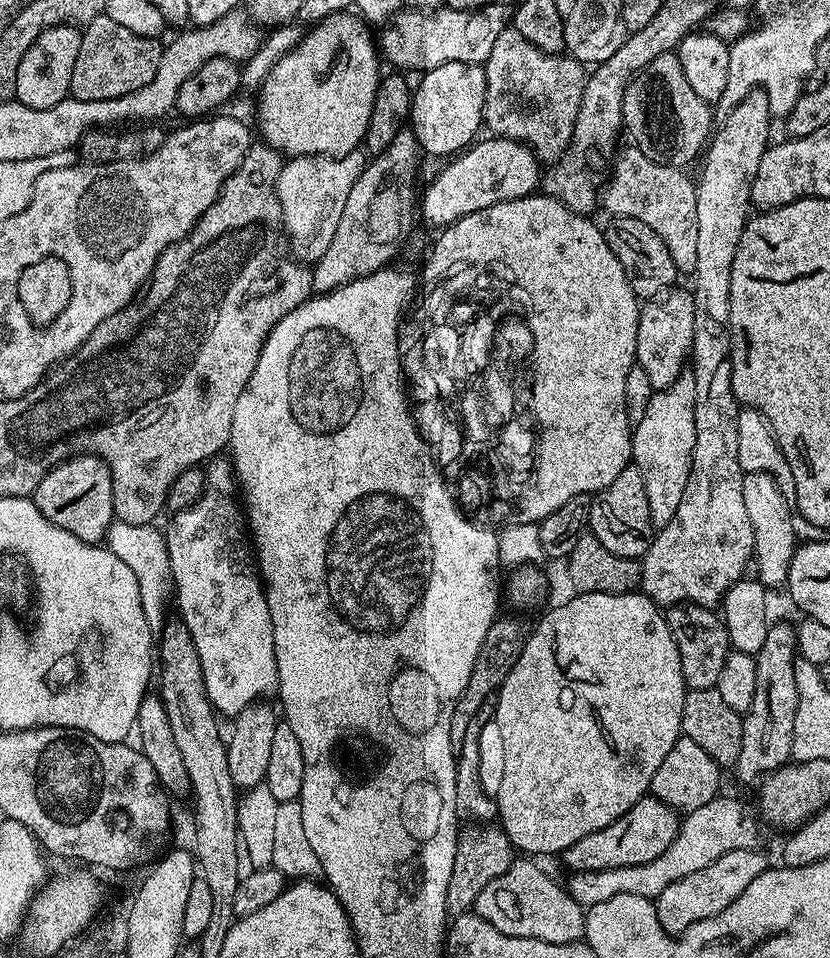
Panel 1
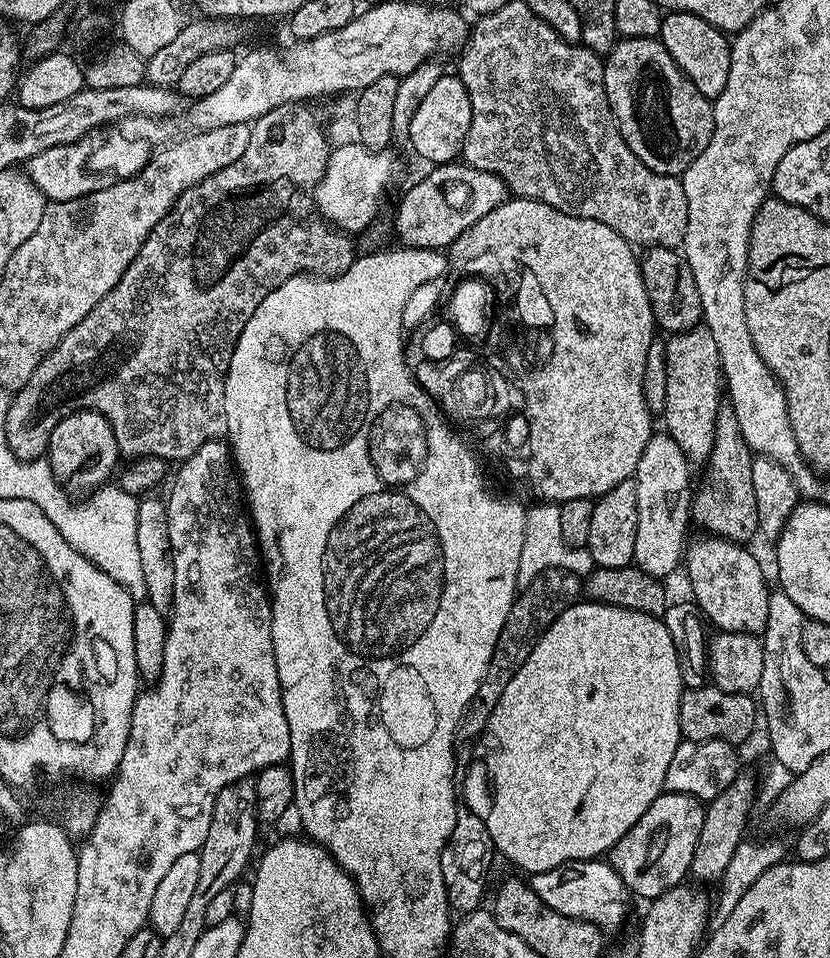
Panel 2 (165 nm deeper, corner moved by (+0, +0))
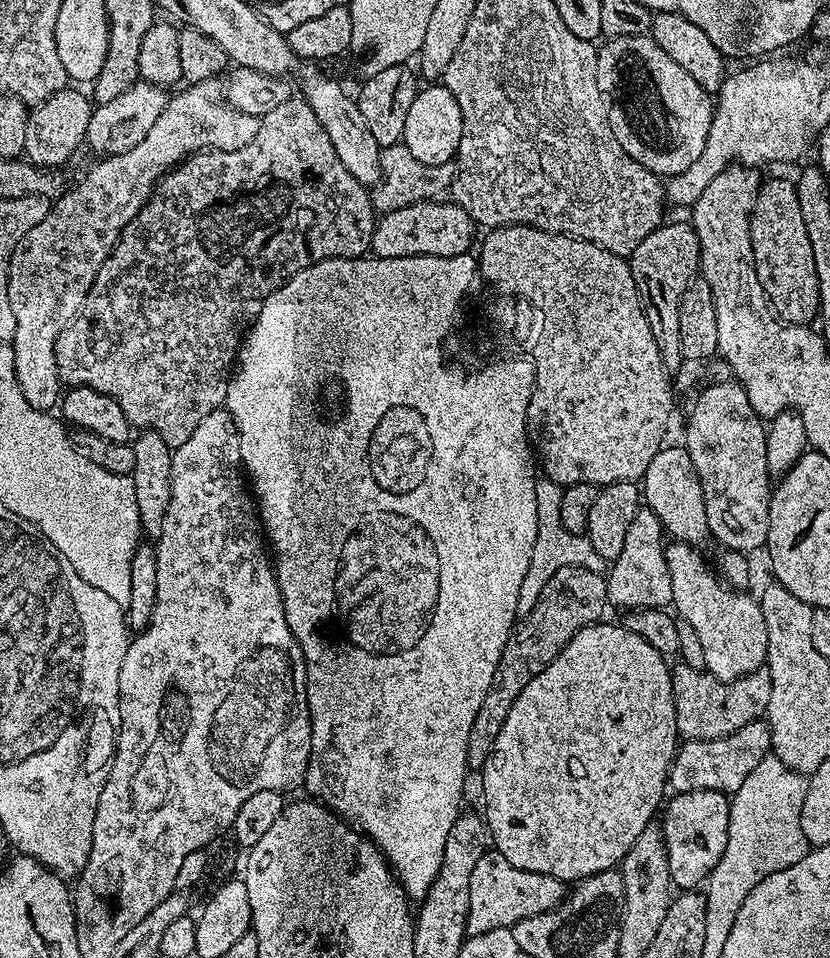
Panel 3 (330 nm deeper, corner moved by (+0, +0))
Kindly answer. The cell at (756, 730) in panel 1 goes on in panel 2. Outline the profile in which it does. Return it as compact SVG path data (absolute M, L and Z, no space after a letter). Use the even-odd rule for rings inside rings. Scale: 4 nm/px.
M741 774L734 778L734 782L730 782L730 786L726 786L726 790L722 790L722 794L718 794L718 798L707 801L704 810L704 821L702 822L702 834L698 834L698 846L694 846L694 858L690 862L691 879L701 880L701 882L696 881L701 885L712 883L712 885L715 885L724 879L724 871L726 866L730 866L730 858L734 858L734 850L738 850L740 841L745 839L744 826L748 822L748 811L751 810L756 796L758 800L757 777Z

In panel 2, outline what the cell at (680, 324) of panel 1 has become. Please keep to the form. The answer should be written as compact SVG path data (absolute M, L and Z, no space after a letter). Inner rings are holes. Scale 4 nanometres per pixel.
M703 326L667 337L666 354L666 406L662 419L667 435L678 442L693 465L703 465L714 446L716 415L722 403L722 373L720 355L714 334Z

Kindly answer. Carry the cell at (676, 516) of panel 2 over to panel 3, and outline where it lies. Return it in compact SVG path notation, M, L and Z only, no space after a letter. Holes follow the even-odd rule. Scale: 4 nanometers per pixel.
M641 506L638 514L634 514L634 522L630 522L630 531L626 533L626 543L622 545L622 554L618 554L618 558L611 561L606 573L609 605L617 604L620 610L667 609L671 605L672 587L664 557L665 547L666 533L659 518L651 509Z

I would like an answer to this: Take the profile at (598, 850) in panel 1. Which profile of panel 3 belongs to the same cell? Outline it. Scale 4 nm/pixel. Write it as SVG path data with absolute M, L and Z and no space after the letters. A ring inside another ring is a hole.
M718 790L678 792L663 805L664 846L672 883L677 889L699 889L712 875L714 866L718 866L718 858L722 858L722 850L726 850L729 826L730 800Z

